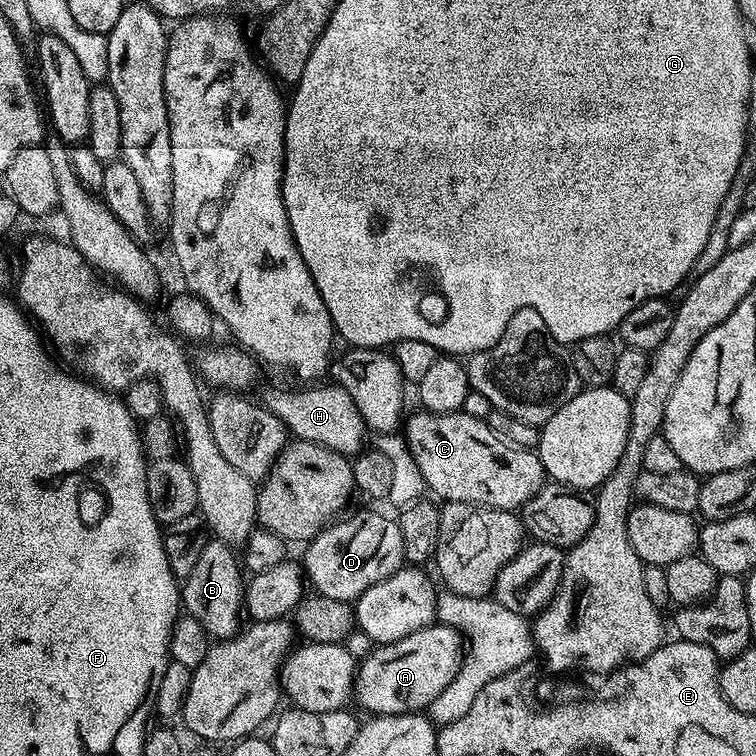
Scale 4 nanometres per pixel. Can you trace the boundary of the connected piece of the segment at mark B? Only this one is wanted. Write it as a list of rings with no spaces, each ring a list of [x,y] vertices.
[[[212,538],[205,543],[202,554],[198,554],[198,563],[194,566],[194,571],[190,573],[187,580],[183,581],[182,584],[182,604],[183,607],[187,610],[187,613],[191,616],[198,618],[198,622],[202,622],[202,626],[206,631],[208,631],[209,637],[212,638],[227,638],[229,636],[235,636],[238,629],[241,627],[240,624],[240,612],[242,616],[242,609],[244,608],[244,590],[246,587],[245,577],[240,577],[240,572],[242,573],[242,564],[238,559],[237,553],[236,556],[234,553],[233,545],[229,544],[226,540],[219,540],[217,538]]]

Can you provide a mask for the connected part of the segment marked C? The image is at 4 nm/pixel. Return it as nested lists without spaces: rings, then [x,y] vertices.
[[[462,410],[419,411],[407,417],[402,435],[433,497],[441,496],[441,501],[453,504],[520,510],[544,487],[546,473],[539,455],[531,448],[517,448],[503,440],[487,420],[479,420]]]

